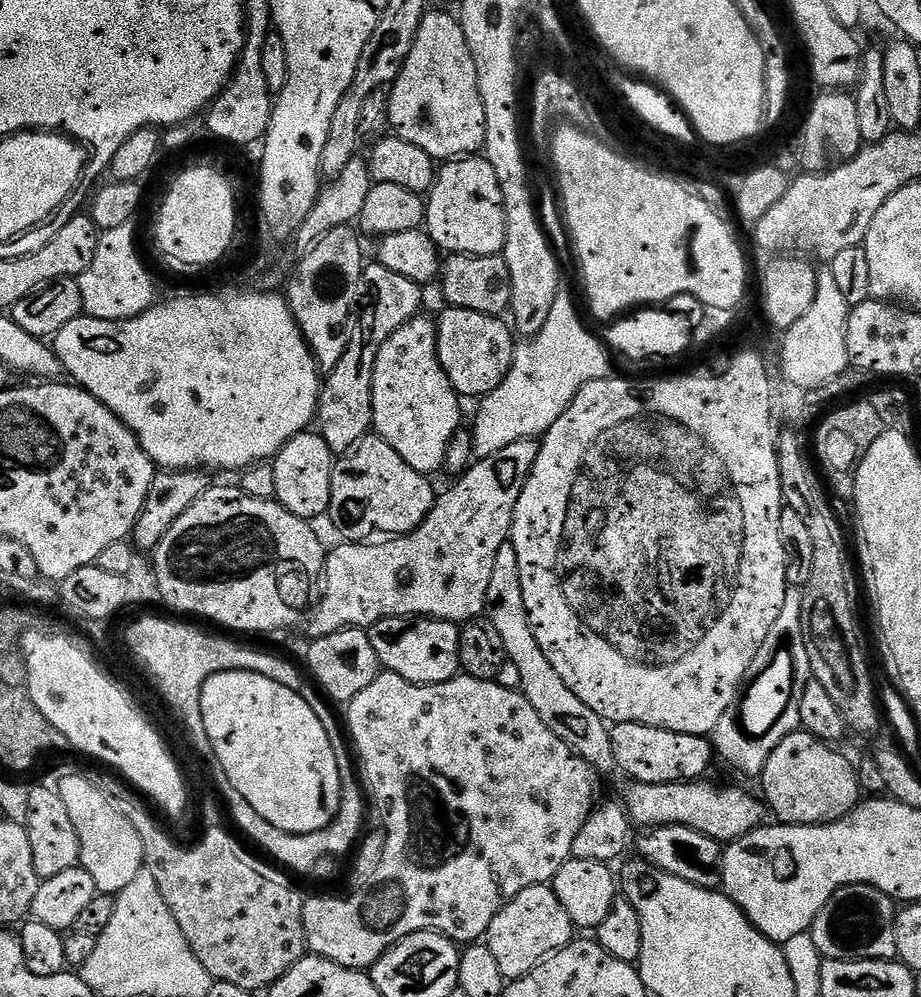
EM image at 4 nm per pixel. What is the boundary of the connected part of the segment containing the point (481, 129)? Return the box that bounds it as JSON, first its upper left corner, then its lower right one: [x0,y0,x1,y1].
[387,11,486,162]

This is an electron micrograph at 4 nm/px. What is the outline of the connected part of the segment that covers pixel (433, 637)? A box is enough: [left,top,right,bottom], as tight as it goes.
[367,616,461,684]

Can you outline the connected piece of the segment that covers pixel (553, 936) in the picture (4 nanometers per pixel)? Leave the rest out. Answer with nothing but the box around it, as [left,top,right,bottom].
[486,884,574,981]

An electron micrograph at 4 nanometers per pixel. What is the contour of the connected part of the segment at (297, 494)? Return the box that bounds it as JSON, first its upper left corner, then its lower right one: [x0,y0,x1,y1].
[271,431,334,522]

